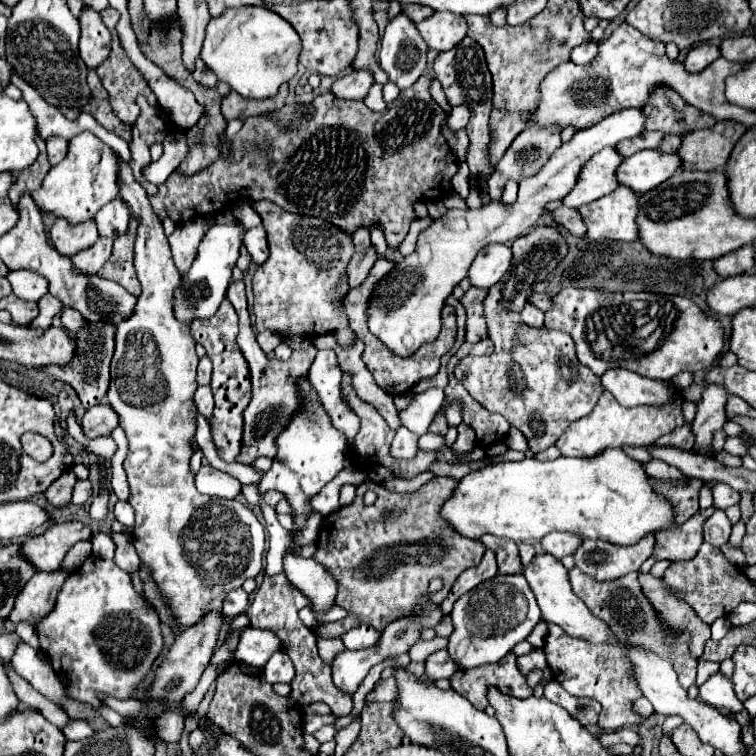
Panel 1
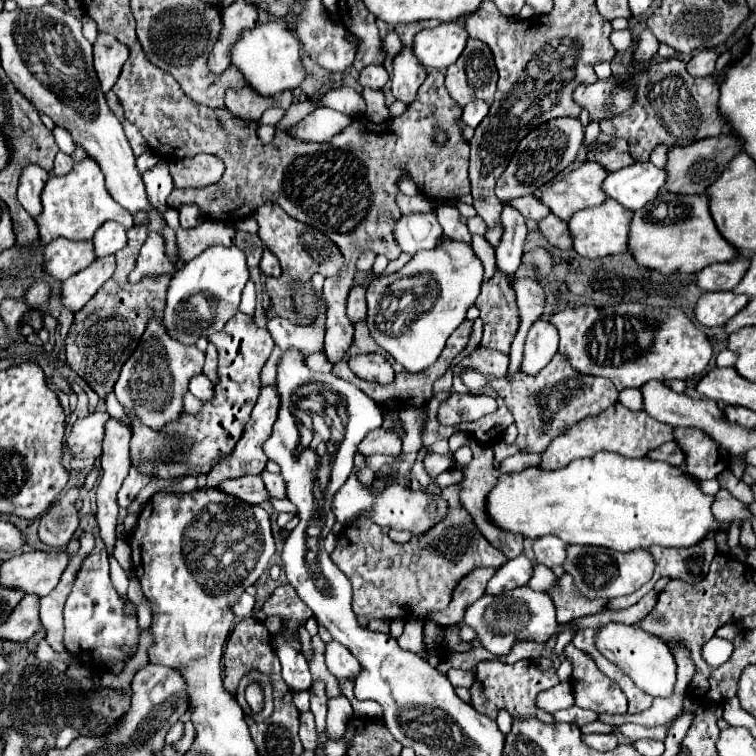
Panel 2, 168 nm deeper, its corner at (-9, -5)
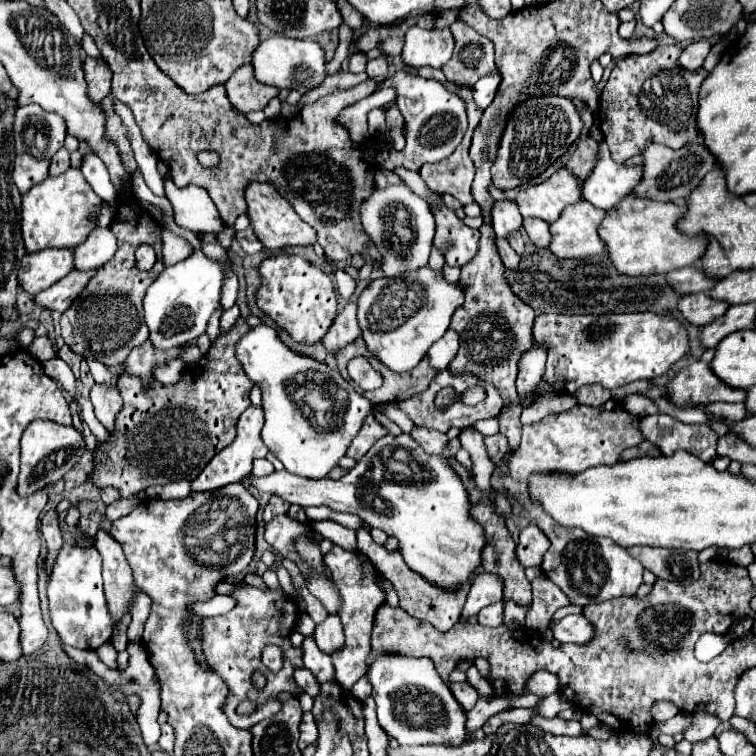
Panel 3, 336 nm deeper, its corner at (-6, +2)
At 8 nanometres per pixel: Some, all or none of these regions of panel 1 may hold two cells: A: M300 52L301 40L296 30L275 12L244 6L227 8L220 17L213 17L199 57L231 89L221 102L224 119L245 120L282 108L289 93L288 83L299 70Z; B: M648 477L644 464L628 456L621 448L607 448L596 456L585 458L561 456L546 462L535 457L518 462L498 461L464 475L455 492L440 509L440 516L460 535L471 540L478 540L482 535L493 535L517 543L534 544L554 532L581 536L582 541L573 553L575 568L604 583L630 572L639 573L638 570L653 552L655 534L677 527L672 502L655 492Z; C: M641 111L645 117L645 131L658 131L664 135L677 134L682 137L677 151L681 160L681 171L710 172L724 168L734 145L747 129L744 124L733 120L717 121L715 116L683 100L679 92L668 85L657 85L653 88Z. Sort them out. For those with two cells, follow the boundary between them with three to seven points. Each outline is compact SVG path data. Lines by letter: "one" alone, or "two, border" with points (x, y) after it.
A: two, border (287, 84), (283, 82), (272, 97), (263, 99), (244, 97), (231, 89)
B: two, border (654, 535), (647, 533), (628, 545), (611, 543), (598, 538), (584, 538), (582, 540)
C: two, border (716, 120), (709, 127), (695, 129), (681, 136)

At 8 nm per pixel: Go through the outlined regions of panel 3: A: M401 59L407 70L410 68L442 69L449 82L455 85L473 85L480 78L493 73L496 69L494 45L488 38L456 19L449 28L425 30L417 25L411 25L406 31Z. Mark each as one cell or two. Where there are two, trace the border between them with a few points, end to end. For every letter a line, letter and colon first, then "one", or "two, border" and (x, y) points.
A: two, border (449, 28), (454, 44), (451, 55), (442, 68)

